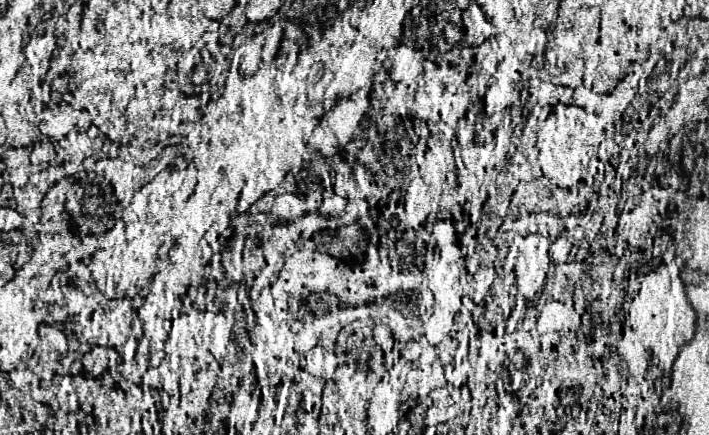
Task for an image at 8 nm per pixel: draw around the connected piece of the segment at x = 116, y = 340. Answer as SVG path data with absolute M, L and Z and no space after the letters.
M83 279L83 297L81 307L75 317L71 317L73 331L77 341L87 345L109 345L119 347L129 335L131 335L131 319L133 310L130 307L130 299L107 299L99 293L93 279Z

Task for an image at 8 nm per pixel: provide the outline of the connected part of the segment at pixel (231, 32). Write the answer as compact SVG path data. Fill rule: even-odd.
M235 5L221 21L219 21L219 29L217 29L217 39L221 45L229 45L231 39L239 33L239 29L247 23L247 17L243 13L243 7Z

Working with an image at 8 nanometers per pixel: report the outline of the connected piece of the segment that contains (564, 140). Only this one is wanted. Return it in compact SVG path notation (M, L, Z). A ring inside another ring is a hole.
M557 105L549 117L539 125L535 147L539 151L539 167L543 177L555 187L571 187L581 179L581 171L591 153L599 147L603 137L605 119L595 113L585 113L575 105Z

